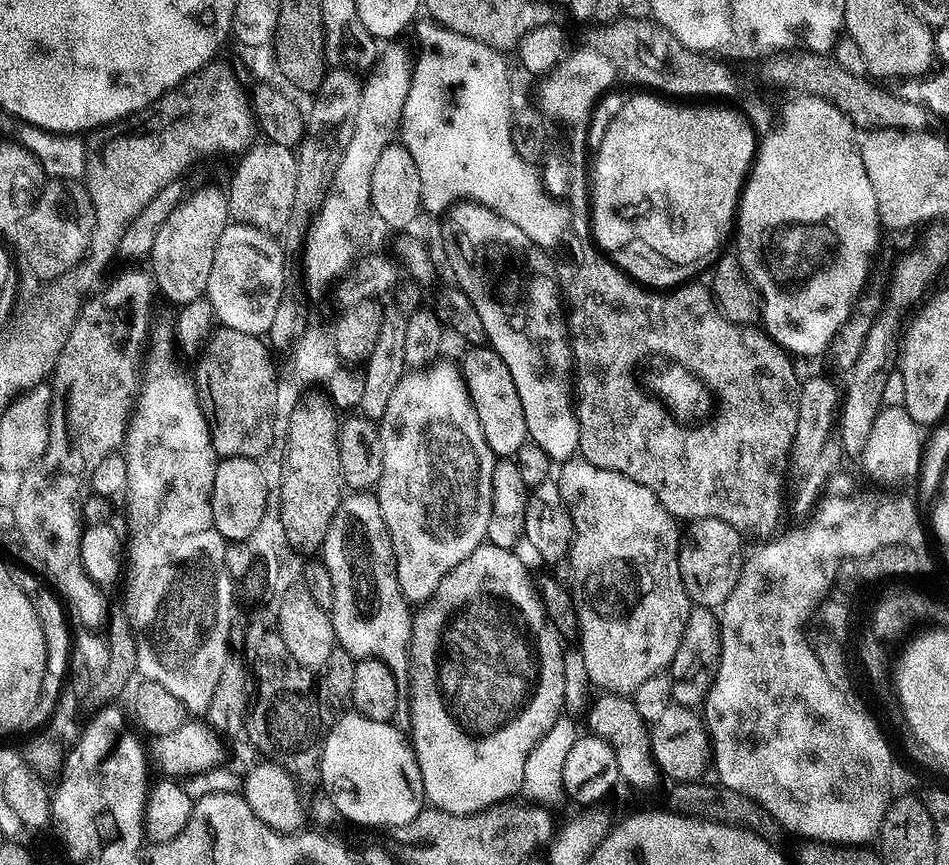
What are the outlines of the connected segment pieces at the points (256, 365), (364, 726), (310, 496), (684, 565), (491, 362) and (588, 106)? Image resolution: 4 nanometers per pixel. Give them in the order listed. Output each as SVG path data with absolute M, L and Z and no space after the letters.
M223 326L215 329L214 339L196 372L194 383L217 457L260 458L271 446L276 436L278 407L275 398L278 374L272 366L272 357L269 345L259 336L242 334L242 330L230 330Z
M349 710L345 716L337 715L333 726L324 737L320 751L318 773L324 783L327 799L333 809L356 824L365 824L368 828L389 828L395 830L406 826L426 807L422 774L416 761L409 737L387 720L366 718L361 712Z
M324 394L305 395L293 408L296 409L288 416L288 453L280 472L278 495L286 542L290 542L301 557L308 558L323 549L330 522L346 495L342 462L338 462L341 421L336 420L338 410Z
M718 518L694 520L683 529L678 566L684 589L693 605L716 610L730 597L746 557L744 552L740 553L740 543L740 532Z
M487 346L469 347L464 361L459 361L458 367L464 379L464 386L468 391L468 398L474 408L474 414L478 416L478 422L482 426L482 434L490 446L493 456L497 458L512 458L519 448L528 440L526 430L526 418L522 415L522 402L518 399L518 392L514 390L514 378L510 378L510 372L506 370L506 362L493 348Z
M595 46L572 51L560 63L543 77L544 85L540 88L538 104L549 117L557 116L568 124L587 125L592 119L592 109L597 100L613 87L618 77L618 69L606 54L602 54Z

